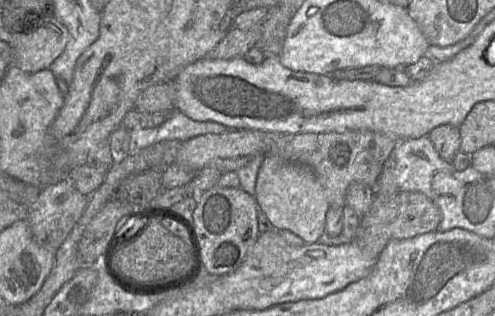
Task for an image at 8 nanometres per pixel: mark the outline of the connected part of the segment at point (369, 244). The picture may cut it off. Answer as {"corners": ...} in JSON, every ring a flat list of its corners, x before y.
{"corners":[[398,191,391,197,375,196,368,213,361,217,354,242,363,255,377,259,393,239,411,239,435,231,441,221,441,211,426,195,417,191]]}

